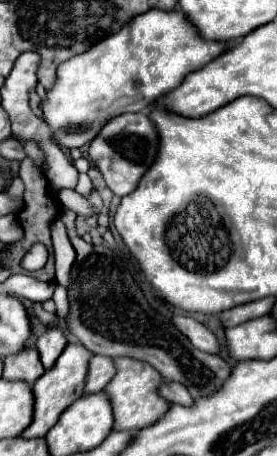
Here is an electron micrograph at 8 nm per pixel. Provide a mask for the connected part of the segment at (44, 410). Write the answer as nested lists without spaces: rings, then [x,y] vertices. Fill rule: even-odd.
[[[68,345],[66,351],[54,363],[52,371],[46,371],[32,385],[32,393],[34,393],[34,417],[32,417],[32,423],[22,431],[22,435],[20,435],[22,439],[44,437],[48,433],[48,429],[58,421],[60,413],[68,405],[72,405],[76,399],[82,397],[82,389],[84,389],[86,371],[88,371],[88,359],[90,357],[92,357],[92,353],[88,353],[86,347],[82,347],[82,345]]]

